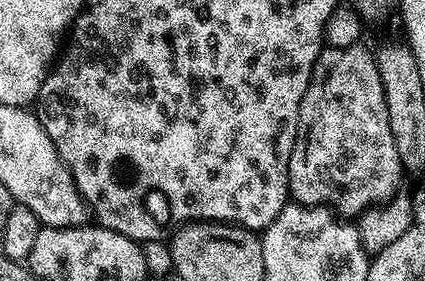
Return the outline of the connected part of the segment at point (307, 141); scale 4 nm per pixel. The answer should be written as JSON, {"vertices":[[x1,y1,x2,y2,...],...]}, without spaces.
{"vertices":[[364,46,323,48,314,65,288,167,289,196,297,204,332,206,341,214,359,215,399,192,404,168,392,139,375,54]]}

